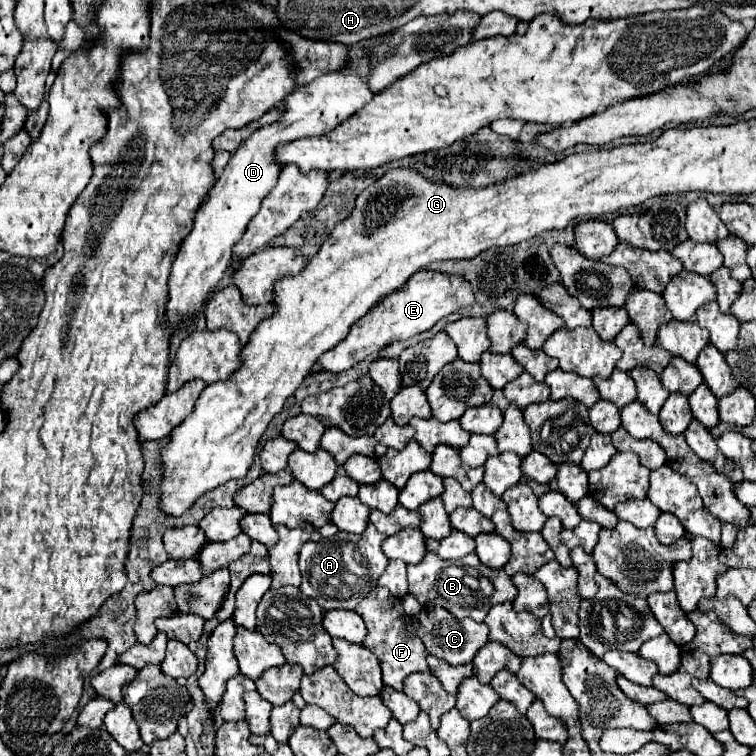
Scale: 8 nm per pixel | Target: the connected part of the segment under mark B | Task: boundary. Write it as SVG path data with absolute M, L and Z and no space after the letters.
M426 553L418 565L408 567L410 595L414 595L422 607L444 607L454 617L472 617L484 621L486 611L498 603L514 601L514 585L504 569L490 569L480 563L476 553L470 553L458 561L438 559L434 553Z

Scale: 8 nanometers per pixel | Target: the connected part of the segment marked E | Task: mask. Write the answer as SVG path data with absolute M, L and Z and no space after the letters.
M422 269L416 275L412 275L408 283L402 285L402 289L386 295L382 303L374 305L362 319L358 319L358 323L350 327L346 339L340 341L326 355L322 355L318 363L322 365L322 369L332 373L346 371L356 363L360 363L364 357L378 353L382 347L400 339L410 339L414 335L420 335L432 329L440 319L448 317L450 313L472 305L474 305L474 291L470 287L470 281L466 281L466 277Z

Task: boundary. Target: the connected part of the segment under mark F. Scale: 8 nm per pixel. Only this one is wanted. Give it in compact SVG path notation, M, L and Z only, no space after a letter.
M374 587L374 591L370 591L370 595L362 599L362 603L358 603L356 611L362 615L368 629L368 637L362 645L378 657L384 685L390 685L396 691L402 691L402 683L410 673L428 671L426 649L422 647L422 641L418 639L418 635L414 635L414 621L404 613L402 599L390 595L390 591L386 591L384 587Z

